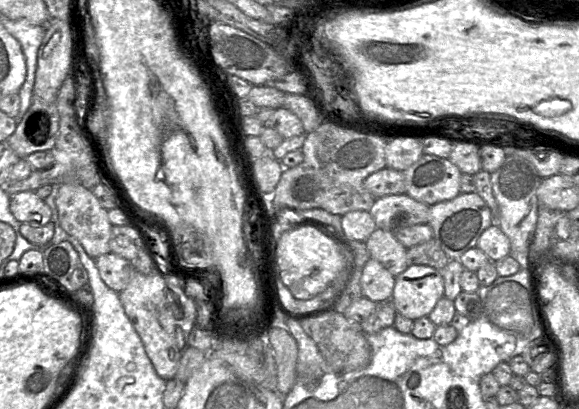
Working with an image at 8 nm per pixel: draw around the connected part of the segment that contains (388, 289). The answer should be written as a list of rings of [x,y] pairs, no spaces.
[[[373,258],[364,264],[360,279],[362,296],[373,302],[390,300],[395,277]]]

